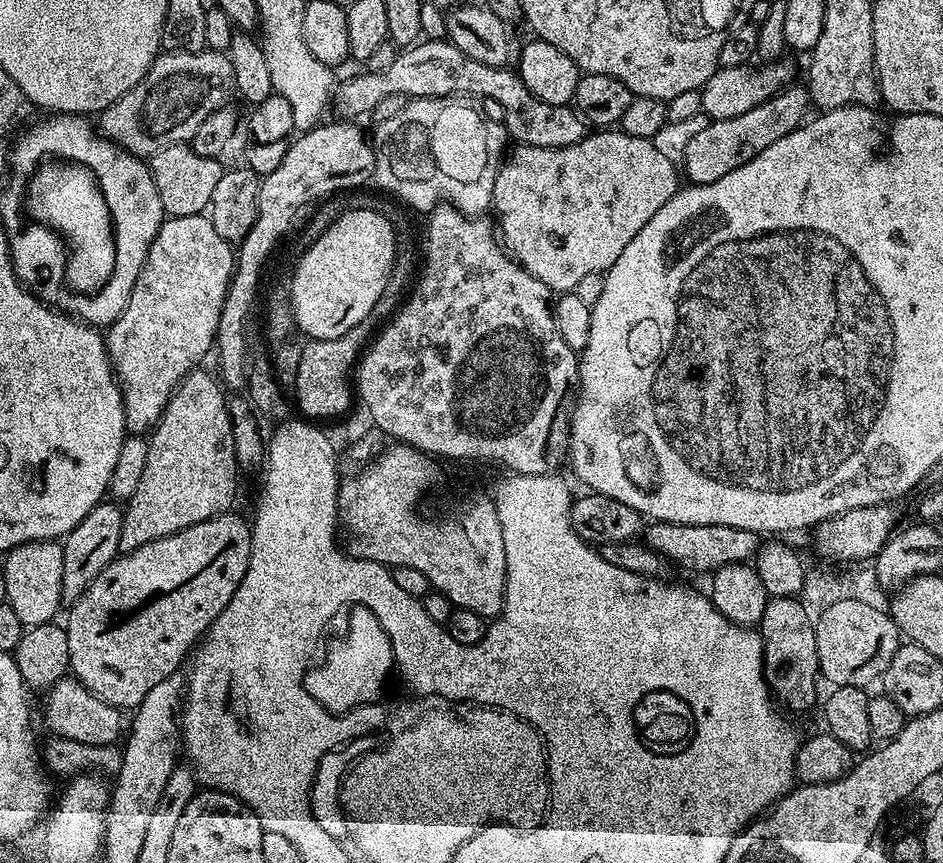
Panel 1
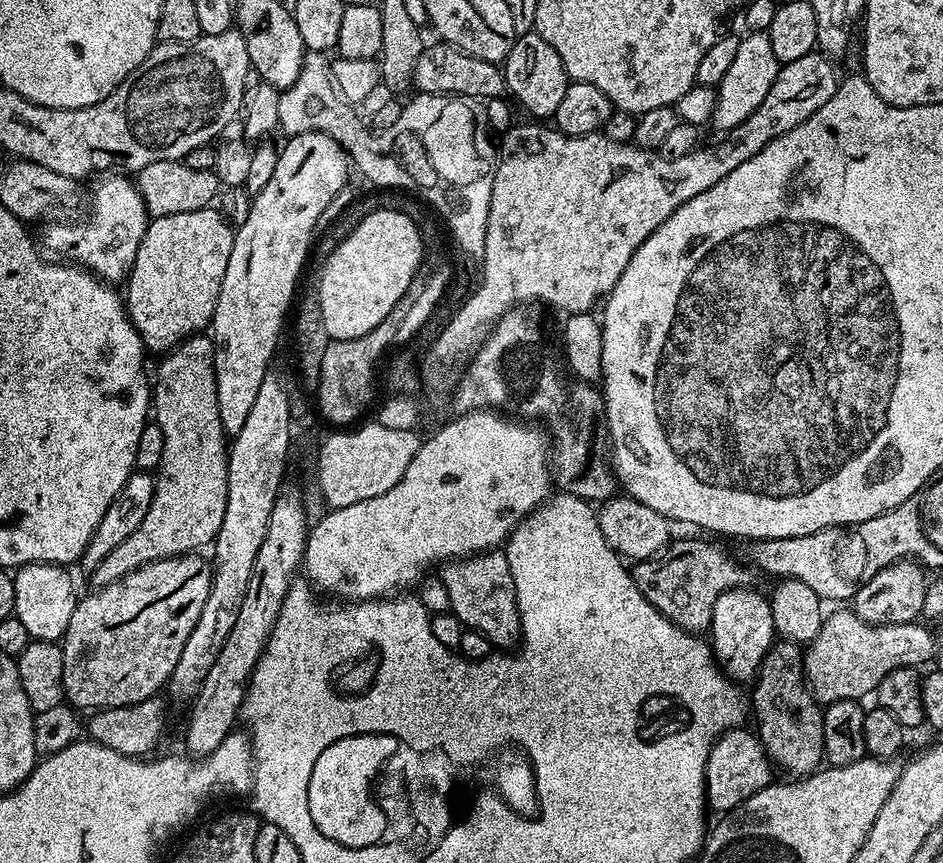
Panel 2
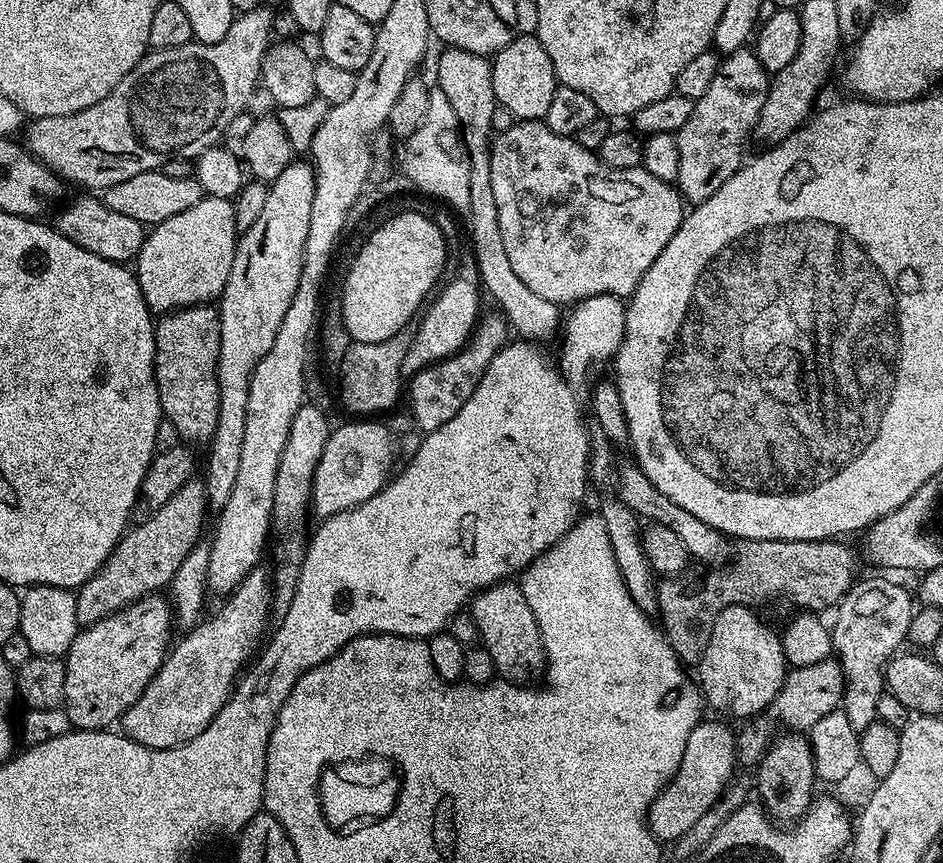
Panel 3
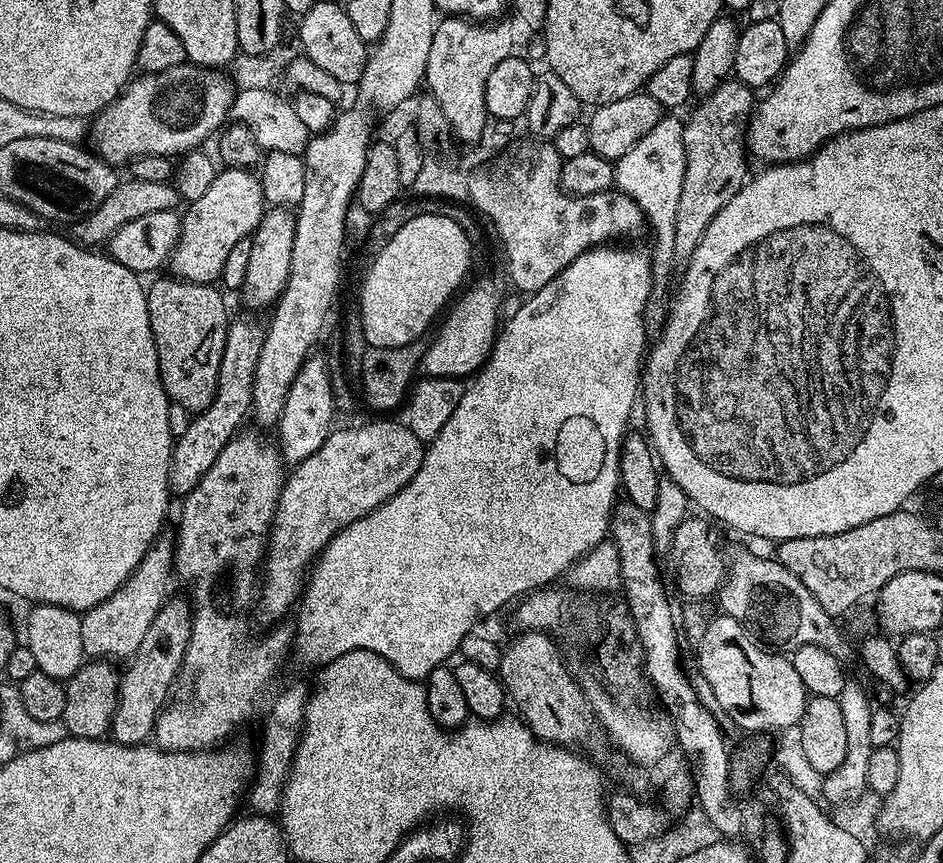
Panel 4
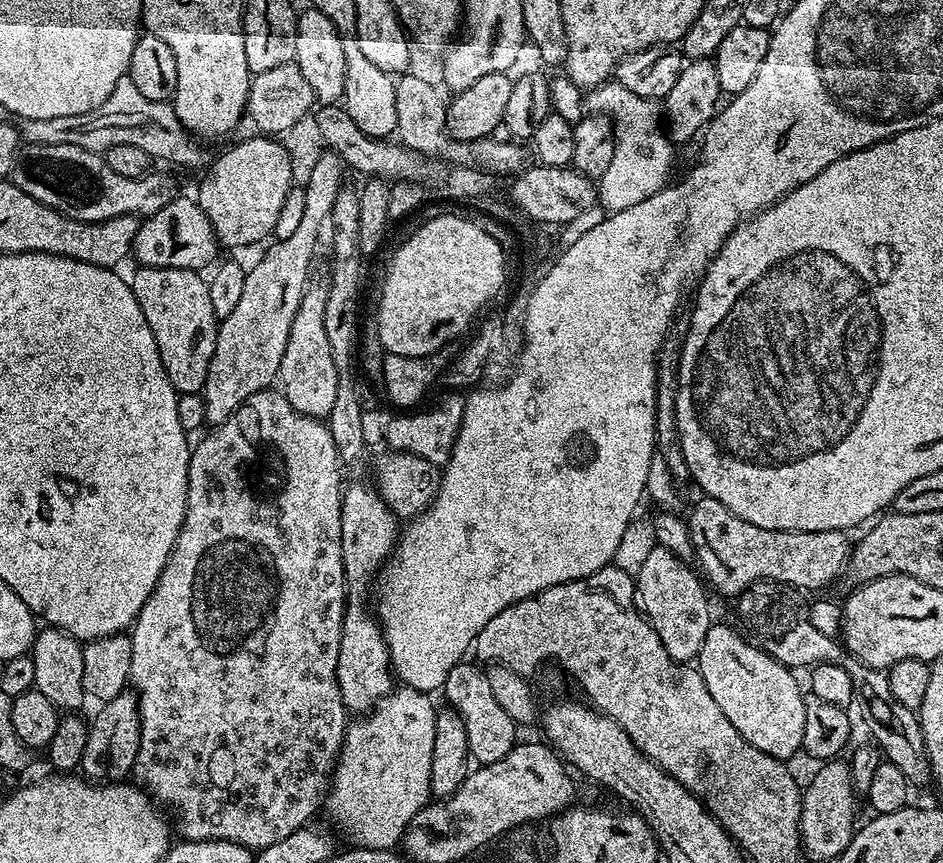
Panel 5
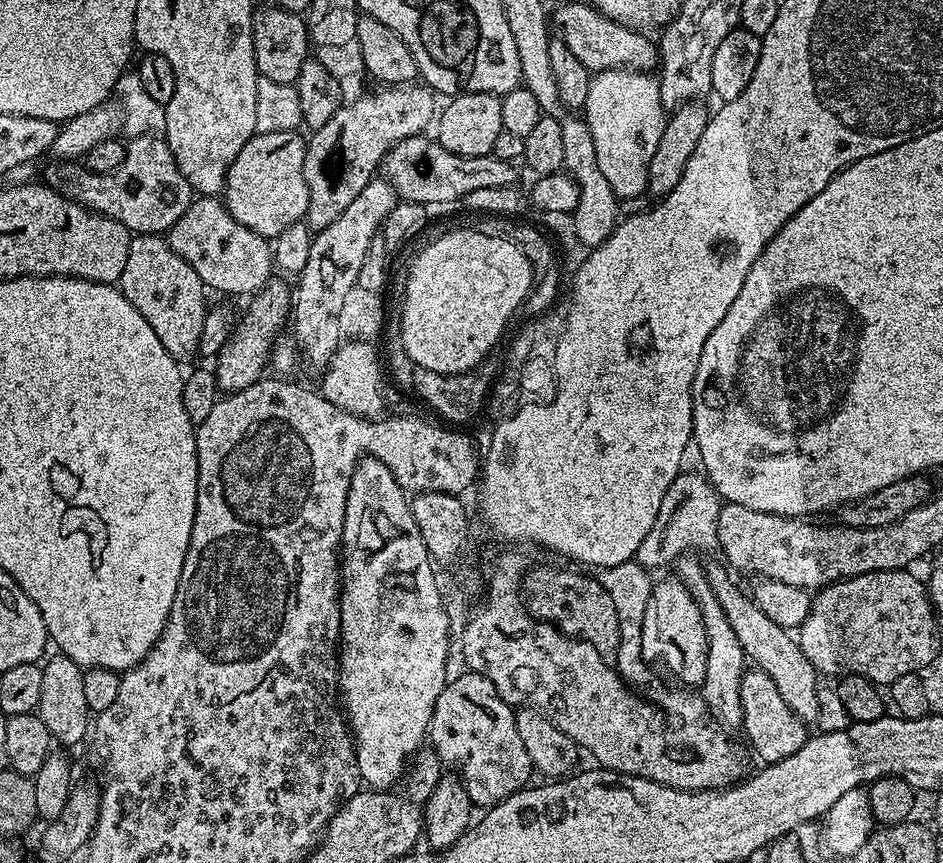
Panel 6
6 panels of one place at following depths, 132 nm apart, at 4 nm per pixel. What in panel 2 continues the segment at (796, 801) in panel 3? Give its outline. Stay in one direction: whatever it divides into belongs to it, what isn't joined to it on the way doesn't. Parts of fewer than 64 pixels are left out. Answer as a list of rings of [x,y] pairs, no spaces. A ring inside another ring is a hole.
[[[791,642],[773,643],[751,688],[750,708],[756,711],[754,728],[768,759],[779,771],[781,768],[789,772],[789,777],[811,776],[825,763],[822,738],[824,713],[804,679],[804,652],[801,645]]]

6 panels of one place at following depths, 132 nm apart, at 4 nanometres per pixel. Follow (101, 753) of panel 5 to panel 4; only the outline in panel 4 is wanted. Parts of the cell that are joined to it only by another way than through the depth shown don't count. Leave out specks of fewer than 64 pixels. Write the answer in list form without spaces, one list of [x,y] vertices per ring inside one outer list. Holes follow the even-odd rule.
[[[165,599],[150,630],[142,637],[132,659],[123,665],[118,676],[116,709],[112,715],[111,739],[117,744],[143,744],[155,733],[158,714],[168,703],[172,686],[184,661],[189,634],[192,629],[192,610],[187,599]]]

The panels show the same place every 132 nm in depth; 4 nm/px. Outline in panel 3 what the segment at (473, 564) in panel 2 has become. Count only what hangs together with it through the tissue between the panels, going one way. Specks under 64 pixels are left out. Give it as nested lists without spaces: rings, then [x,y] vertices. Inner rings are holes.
[[[512,580],[500,581],[490,585],[483,592],[477,592],[470,601],[470,611],[480,631],[480,640],[487,648],[490,658],[494,658],[494,666],[499,679],[514,684],[527,685],[536,675],[546,668],[544,659],[544,643],[538,630],[538,622],[534,618],[534,610],[526,603],[519,583]]]

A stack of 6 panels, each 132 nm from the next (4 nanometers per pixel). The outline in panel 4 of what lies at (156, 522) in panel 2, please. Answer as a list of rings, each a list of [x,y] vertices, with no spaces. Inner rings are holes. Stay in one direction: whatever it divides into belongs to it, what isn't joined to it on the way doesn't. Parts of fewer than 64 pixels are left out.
[[[167,279],[156,280],[146,288],[150,330],[156,335],[162,386],[171,403],[193,414],[205,412],[216,393],[218,366],[230,323],[228,308],[224,305],[225,293],[212,284]],[[164,534],[146,550],[142,562],[138,562],[138,566],[130,574],[130,578],[126,578],[122,587],[114,590],[110,598],[98,602],[98,606],[80,616],[85,657],[96,662],[131,660],[146,630],[150,630],[150,622],[154,622],[158,610],[169,595],[168,578],[172,578],[173,574],[174,540],[171,535]]]

